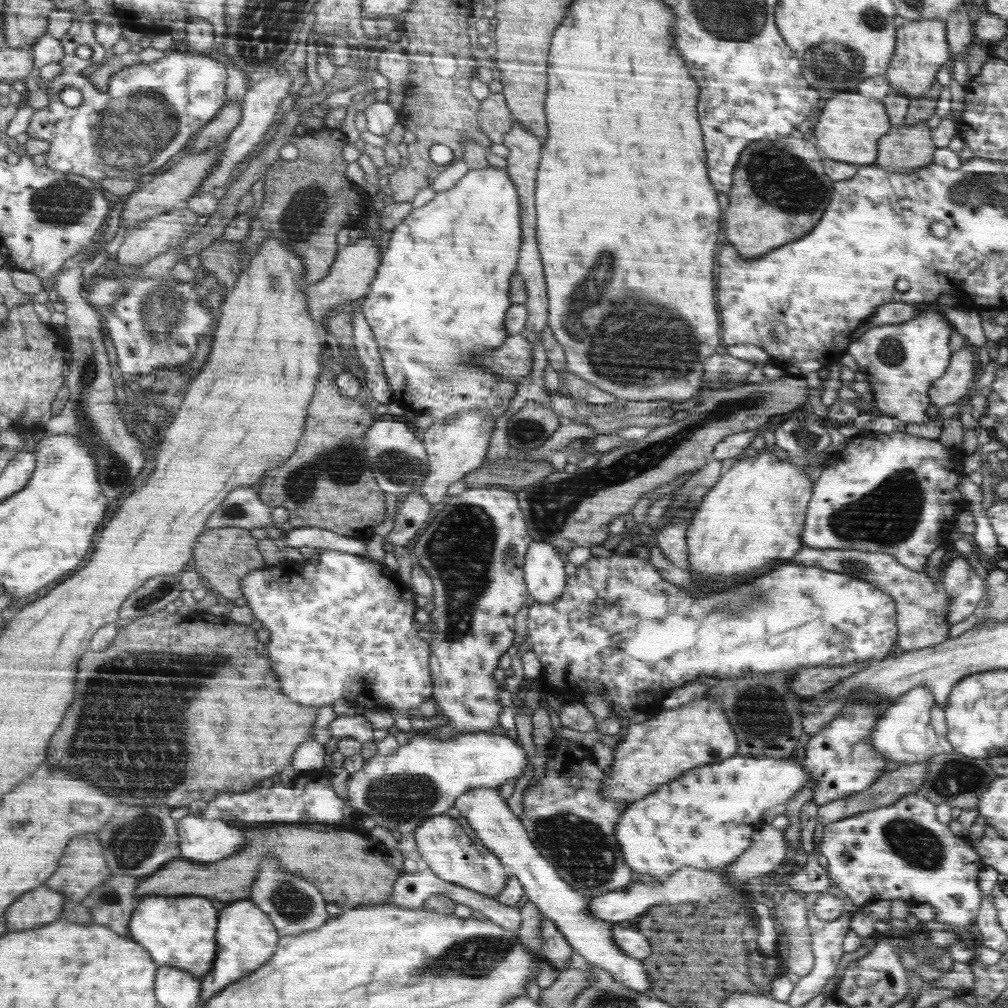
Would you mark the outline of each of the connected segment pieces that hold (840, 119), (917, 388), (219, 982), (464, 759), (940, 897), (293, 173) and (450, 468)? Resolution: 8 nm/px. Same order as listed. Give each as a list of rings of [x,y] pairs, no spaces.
[[[857,90],[844,91],[826,102],[826,108],[819,112],[813,126],[817,149],[828,158],[853,165],[871,165],[878,158],[879,140],[891,130],[891,119],[883,101],[860,94]]]
[[[917,306],[917,316],[908,322],[900,324],[885,324],[870,328],[855,341],[850,342],[847,352],[854,357],[859,368],[859,376],[865,378],[870,383],[872,393],[874,393],[874,403],[878,413],[896,418],[906,424],[925,423],[932,417],[926,416],[926,408],[930,406],[930,390],[934,385],[934,380],[940,379],[947,374],[947,368],[951,366],[952,356],[952,334],[956,332],[952,321],[945,312],[938,312],[936,306]]]
[[[250,899],[233,902],[224,912],[221,912],[221,916],[218,934],[219,958],[212,971],[203,979],[201,1004],[208,1003],[230,984],[238,982],[242,977],[256,971],[258,967],[264,966],[264,963],[268,962],[276,952],[279,936],[276,930],[278,929],[271,917],[263,909],[252,904]]]
[[[414,733],[413,739],[401,745],[397,752],[383,756],[377,754],[364,767],[350,775],[348,782],[347,804],[356,809],[356,813],[370,817],[376,826],[401,833],[413,833],[428,818],[442,815],[454,806],[456,799],[474,788],[498,789],[507,782],[517,780],[524,775],[528,763],[527,754],[518,740],[504,734],[462,733],[456,739],[436,739],[425,733]]]
[[[918,793],[908,794],[901,800],[898,800],[898,802],[890,804],[890,806],[882,806],[882,808],[876,809],[877,810],[859,813],[825,826],[822,839],[818,842],[818,850],[820,850],[819,854],[826,856],[828,859],[827,873],[829,874],[831,885],[835,885],[841,892],[844,892],[850,902],[859,907],[878,900],[892,901],[899,899],[904,900],[906,904],[910,904],[911,906],[917,904],[932,905],[932,910],[934,910],[933,920],[940,922],[940,924],[946,924],[946,926],[952,926],[952,928],[968,928],[968,926],[976,925],[979,908],[982,906],[982,895],[978,887],[978,874],[984,869],[984,862],[982,862],[983,856],[978,856],[978,852],[966,842],[966,838],[962,840],[962,838],[954,836],[954,834],[948,830],[949,826],[940,824],[936,805]]]
[[[339,129],[316,131],[314,134],[295,136],[293,143],[298,148],[298,158],[296,160],[280,159],[280,162],[276,162],[268,170],[263,186],[265,201],[250,223],[250,236],[242,240],[240,244],[246,248],[248,245],[260,246],[262,241],[270,236],[280,239],[282,243],[292,247],[300,255],[305,268],[307,268],[305,280],[314,285],[329,276],[333,268],[332,264],[339,258],[340,232],[344,232],[344,228],[353,228],[367,220],[370,215],[368,207],[371,205],[371,197],[364,188],[353,185],[346,178],[348,144],[352,144],[352,140],[349,140],[344,132]]]
[[[465,411],[454,416],[452,420],[442,420],[420,432],[420,439],[428,454],[428,472],[419,492],[426,496],[430,504],[440,502],[446,496],[450,484],[462,480],[464,475],[475,471],[486,460],[496,420],[484,419],[483,416],[483,413],[477,411]]]

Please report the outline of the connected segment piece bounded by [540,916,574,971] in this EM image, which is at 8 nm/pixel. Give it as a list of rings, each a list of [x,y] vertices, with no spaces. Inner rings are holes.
[[[542,916],[540,936],[542,938],[541,950],[543,959],[548,960],[554,967],[563,971],[566,968],[566,964],[570,962],[572,952],[574,952],[572,945],[548,916]]]

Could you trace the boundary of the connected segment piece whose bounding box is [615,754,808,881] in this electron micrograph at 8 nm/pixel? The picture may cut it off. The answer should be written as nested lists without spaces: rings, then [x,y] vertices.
[[[736,754],[719,764],[697,767],[686,772],[672,784],[660,787],[656,793],[634,801],[632,808],[626,808],[615,833],[624,860],[632,867],[632,871],[638,874],[638,878],[644,879],[643,874],[650,874],[650,881],[668,877],[684,865],[700,869],[722,869],[732,864],[750,847],[752,834],[764,825],[761,820],[762,814],[778,804],[787,804],[788,800],[807,786],[807,781],[807,773],[803,772],[799,763],[788,758]]]

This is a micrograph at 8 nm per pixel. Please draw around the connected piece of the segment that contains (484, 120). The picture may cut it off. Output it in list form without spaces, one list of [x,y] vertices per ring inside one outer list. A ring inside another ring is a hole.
[[[490,93],[482,102],[482,110],[478,112],[480,129],[486,133],[490,141],[500,144],[507,132],[514,126],[514,120],[503,93]]]

